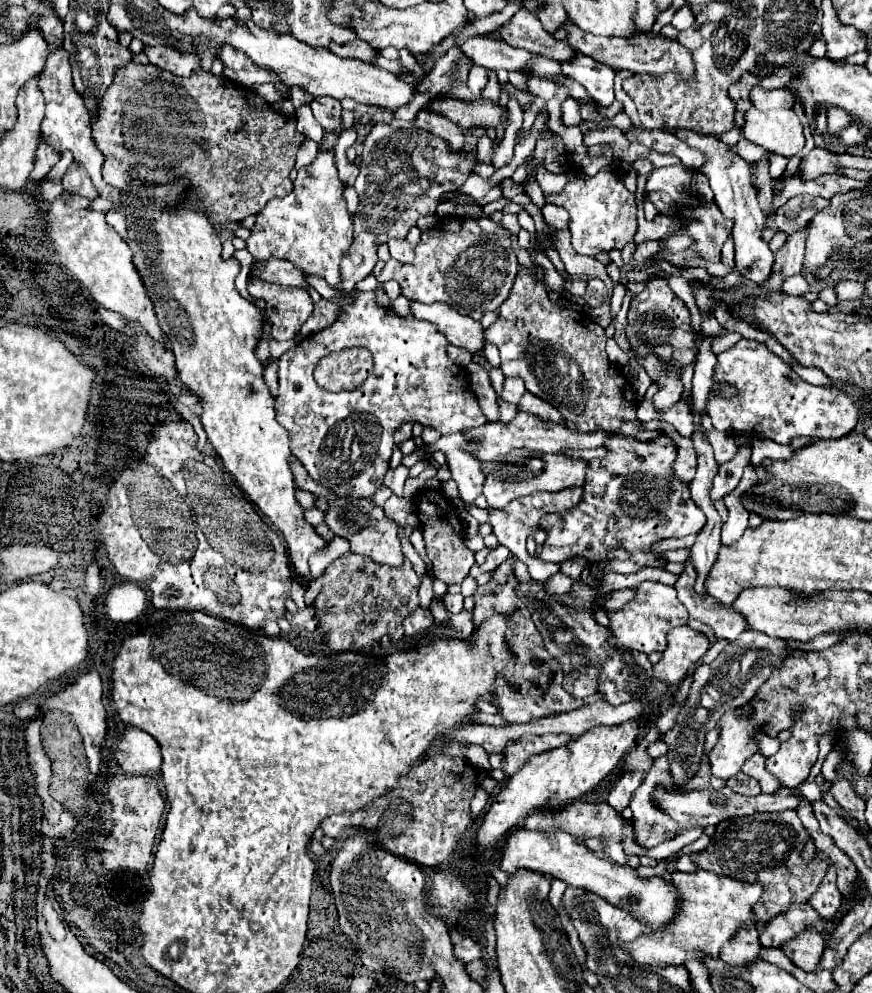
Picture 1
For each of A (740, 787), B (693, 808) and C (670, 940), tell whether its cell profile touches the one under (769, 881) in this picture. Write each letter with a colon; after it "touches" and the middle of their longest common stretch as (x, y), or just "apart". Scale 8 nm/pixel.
A: apart
B: touches (754, 814)
C: touches (738, 879)

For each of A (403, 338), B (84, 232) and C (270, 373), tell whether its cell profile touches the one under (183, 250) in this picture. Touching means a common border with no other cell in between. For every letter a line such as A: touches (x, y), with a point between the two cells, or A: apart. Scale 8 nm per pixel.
A: touches (282, 426)
B: touches (140, 275)
C: touches (267, 384)

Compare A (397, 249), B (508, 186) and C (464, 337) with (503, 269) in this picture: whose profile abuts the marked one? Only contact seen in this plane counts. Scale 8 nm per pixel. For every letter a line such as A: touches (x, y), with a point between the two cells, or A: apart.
A: touches (405, 262)
B: apart
C: touches (449, 306)

